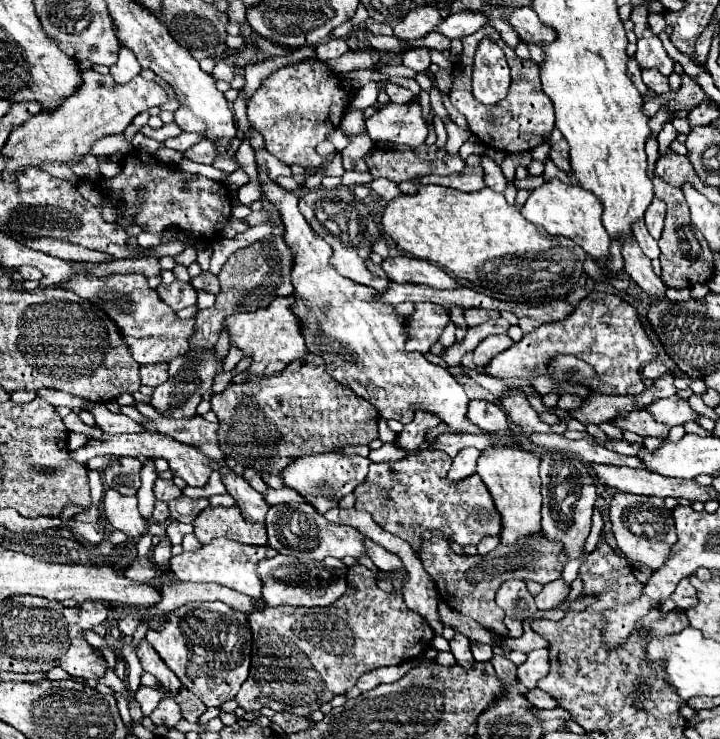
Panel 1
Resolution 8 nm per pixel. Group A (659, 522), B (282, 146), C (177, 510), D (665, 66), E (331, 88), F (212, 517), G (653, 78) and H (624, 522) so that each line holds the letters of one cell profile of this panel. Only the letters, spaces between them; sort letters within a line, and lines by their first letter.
A H
B E
C
D
F
G

